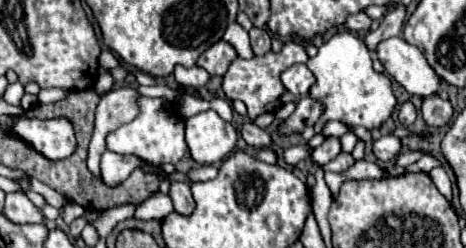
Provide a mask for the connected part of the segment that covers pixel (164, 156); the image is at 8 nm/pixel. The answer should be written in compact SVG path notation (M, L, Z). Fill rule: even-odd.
M138 97L138 107L140 107L140 115L136 117L136 121L120 125L116 131L112 131L106 137L106 149L120 155L136 155L138 159L142 159L152 167L178 163L188 153L188 145L184 139L184 129L186 129L184 117L176 115L170 109L168 99L164 97L162 99Z

